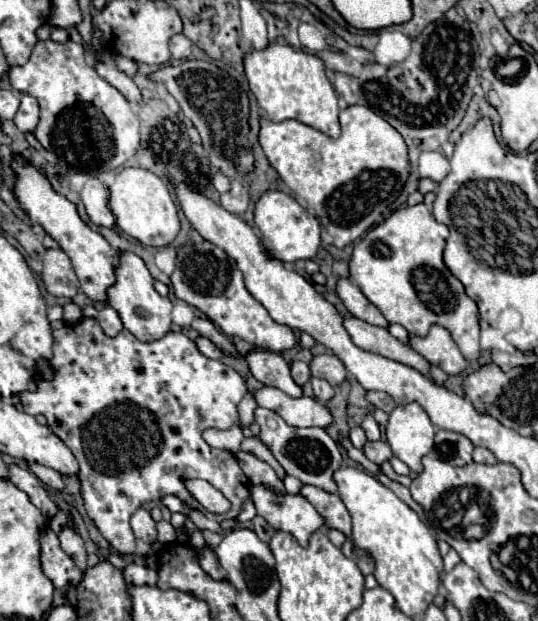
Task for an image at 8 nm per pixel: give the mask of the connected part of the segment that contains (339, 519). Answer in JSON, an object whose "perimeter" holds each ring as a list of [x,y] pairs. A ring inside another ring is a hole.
{"perimeter":[[[302,486],[300,496],[304,496],[320,512],[320,516],[324,516],[326,528],[338,528],[340,532],[350,536],[350,514],[338,494],[330,494],[316,486]]]}

